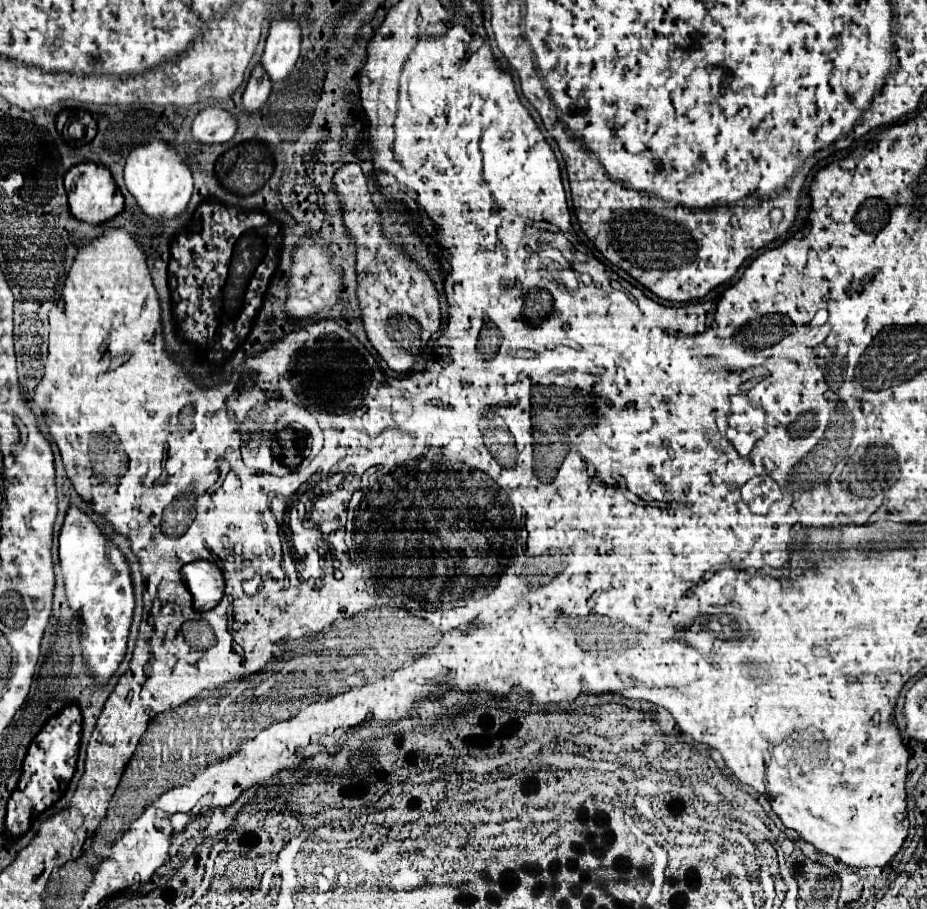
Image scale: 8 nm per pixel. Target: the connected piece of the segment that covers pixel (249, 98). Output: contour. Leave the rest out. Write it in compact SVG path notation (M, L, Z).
M255 66L251 72L251 78L247 82L247 88L243 92L243 110L247 114L261 110L261 106L269 98L269 92L271 92L271 82L265 76L265 70L261 66Z

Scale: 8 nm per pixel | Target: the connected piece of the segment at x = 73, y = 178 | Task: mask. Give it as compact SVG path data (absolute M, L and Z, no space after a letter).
M89 162L89 164L73 166L65 174L65 190L69 196L69 210L71 210L73 218L83 220L87 224L99 226L99 224L105 224L107 220L113 220L115 216L119 216L123 212L123 194L113 184L111 172L97 164Z

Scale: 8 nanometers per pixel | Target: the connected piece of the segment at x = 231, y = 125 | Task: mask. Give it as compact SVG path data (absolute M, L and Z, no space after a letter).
M219 106L201 110L191 124L191 134L201 144L227 142L233 138L235 130L237 130L235 118L229 114L229 110L223 110Z

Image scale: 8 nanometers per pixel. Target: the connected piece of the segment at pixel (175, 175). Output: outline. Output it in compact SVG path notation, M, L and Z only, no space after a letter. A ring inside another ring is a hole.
M153 140L129 154L125 164L125 186L145 216L153 220L175 220L187 210L193 192L193 178L189 166L171 146L167 146L163 140Z

